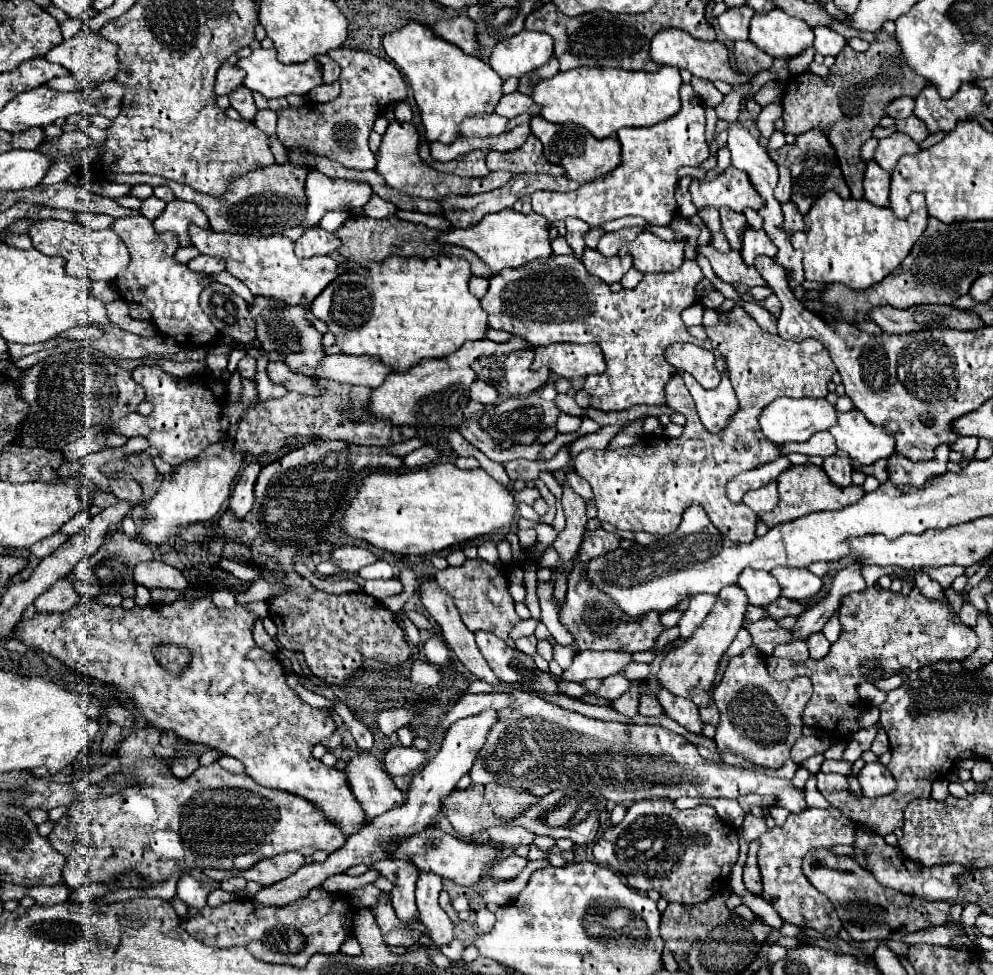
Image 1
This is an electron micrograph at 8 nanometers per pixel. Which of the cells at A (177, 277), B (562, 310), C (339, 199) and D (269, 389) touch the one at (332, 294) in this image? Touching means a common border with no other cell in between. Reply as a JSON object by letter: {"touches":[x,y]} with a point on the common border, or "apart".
{"A":"apart","B":{"touches":[485,312]},"C":"apart","D":"apart"}

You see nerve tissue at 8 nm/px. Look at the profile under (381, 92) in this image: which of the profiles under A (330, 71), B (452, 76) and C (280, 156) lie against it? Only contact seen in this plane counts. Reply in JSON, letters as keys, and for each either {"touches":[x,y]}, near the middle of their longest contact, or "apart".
{"A":{"touches":[337,64]},"B":{"touches":[400,72]},"C":{"touches":[281,143]}}

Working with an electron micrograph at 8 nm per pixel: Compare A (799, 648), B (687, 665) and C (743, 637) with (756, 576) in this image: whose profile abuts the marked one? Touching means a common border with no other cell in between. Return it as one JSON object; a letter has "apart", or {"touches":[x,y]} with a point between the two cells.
{"A":"apart","B":{"touches":[744,591]},"C":"apart"}

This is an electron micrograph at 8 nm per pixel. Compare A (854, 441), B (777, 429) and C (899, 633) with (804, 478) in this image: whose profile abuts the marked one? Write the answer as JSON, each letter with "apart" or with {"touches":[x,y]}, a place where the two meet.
{"A":"apart","B":"apart","C":"apart"}

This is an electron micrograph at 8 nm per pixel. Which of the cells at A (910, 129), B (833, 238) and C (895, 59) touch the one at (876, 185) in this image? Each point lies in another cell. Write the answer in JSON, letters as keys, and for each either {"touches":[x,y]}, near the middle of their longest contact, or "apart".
{"A":"apart","B":{"touches":[874,204]},"C":{"touches":[862,181]}}

